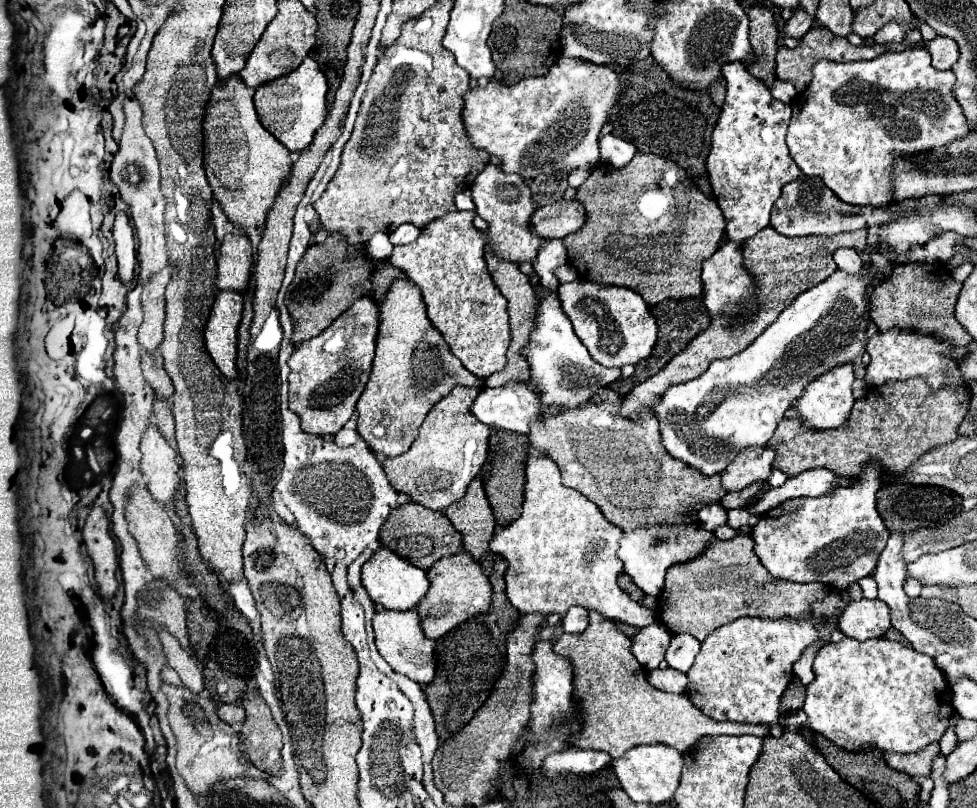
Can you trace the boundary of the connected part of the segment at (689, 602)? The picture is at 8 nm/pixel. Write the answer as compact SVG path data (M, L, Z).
M740 534L732 540L718 540L716 548L710 548L700 560L692 560L692 564L670 568L666 572L666 586L658 594L656 612L670 634L688 632L702 642L718 626L740 616L780 618L784 614L804 614L812 602L824 598L828 592L830 588L820 582L796 584L772 578L754 552L754 540Z

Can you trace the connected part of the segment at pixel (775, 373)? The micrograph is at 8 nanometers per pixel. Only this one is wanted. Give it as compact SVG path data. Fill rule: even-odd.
M868 266L860 276L844 276L844 272L832 274L818 286L802 292L746 350L730 358L714 360L708 370L694 380L670 386L656 402L654 410L660 422L662 444L668 454L702 472L704 476L720 474L748 444L766 444L772 438L778 422L784 418L784 412L790 408L796 396L800 396L804 384L844 362L854 364L856 378L864 378L866 368L862 366L860 356L864 354L866 346L864 312L868 304L866 292L870 284L872 276Z

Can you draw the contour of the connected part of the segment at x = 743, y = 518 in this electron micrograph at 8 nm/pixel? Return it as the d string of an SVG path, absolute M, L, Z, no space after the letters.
M742 508L742 510L728 510L728 526L732 526L734 530L742 528L742 526L750 526L752 518L756 514L754 512L748 512L748 508Z

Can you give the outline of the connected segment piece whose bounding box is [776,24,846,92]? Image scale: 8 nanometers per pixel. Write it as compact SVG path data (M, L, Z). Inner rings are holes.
M820 24L812 26L810 32L802 38L802 44L794 50L778 48L776 54L776 76L782 80L790 80L798 92L802 92L810 84L812 64L828 58L836 62L844 62L838 52L838 36L834 36L828 28Z

